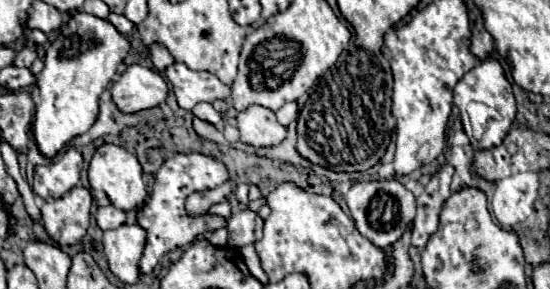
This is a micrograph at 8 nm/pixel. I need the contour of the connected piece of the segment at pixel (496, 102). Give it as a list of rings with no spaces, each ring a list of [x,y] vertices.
[[[489,57],[489,59],[481,61],[467,75],[463,75],[463,79],[455,87],[455,105],[461,111],[463,129],[469,137],[473,137],[473,135],[471,135],[471,123],[469,123],[465,107],[471,101],[481,101],[489,107],[495,107],[507,125],[513,123],[515,113],[517,113],[515,99],[511,93],[511,85],[505,79],[503,67],[495,59]]]

